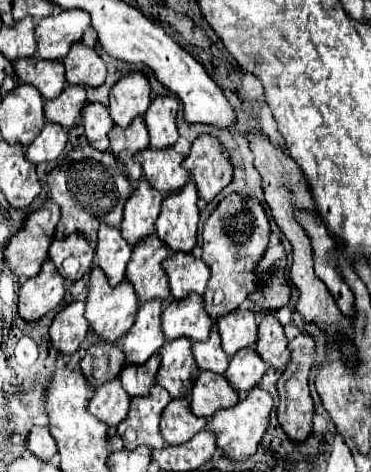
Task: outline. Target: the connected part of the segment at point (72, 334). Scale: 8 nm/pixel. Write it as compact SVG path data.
M70 302L62 308L50 326L50 340L54 348L62 354L74 354L90 330L88 320L84 320L84 302Z

